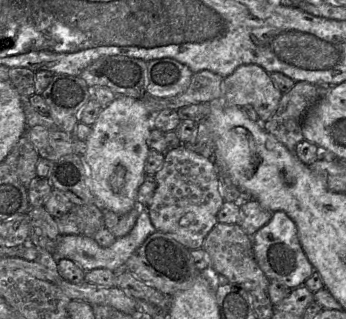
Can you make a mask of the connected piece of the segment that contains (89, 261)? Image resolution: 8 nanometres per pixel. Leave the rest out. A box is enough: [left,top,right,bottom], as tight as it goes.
[52,209,156,274]

